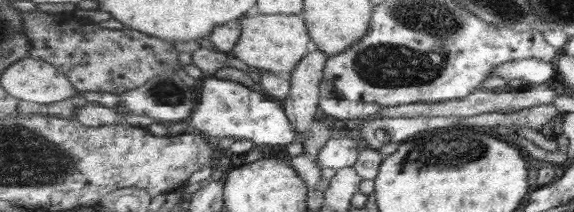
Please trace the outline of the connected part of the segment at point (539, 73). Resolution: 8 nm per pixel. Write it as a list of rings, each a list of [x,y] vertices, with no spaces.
[[[521,59],[520,61],[504,63],[496,67],[490,76],[500,76],[506,81],[521,79],[531,85],[544,85],[558,78],[553,62],[543,62],[538,59]]]

